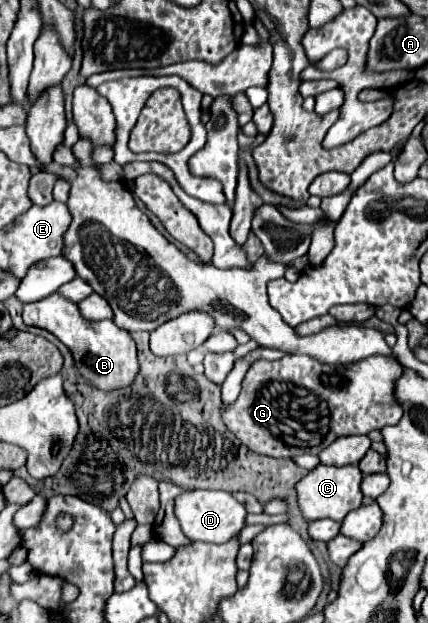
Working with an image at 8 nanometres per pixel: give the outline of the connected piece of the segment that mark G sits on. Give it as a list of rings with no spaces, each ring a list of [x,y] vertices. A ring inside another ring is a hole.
[[[287,354],[279,360],[257,360],[241,384],[241,394],[233,404],[221,406],[225,426],[257,454],[273,458],[293,458],[301,454],[319,454],[333,440],[341,436],[367,434],[387,424],[397,424],[403,416],[395,396],[393,384],[401,374],[401,364],[395,358],[373,356],[355,362],[353,366],[323,366],[309,356]]]

